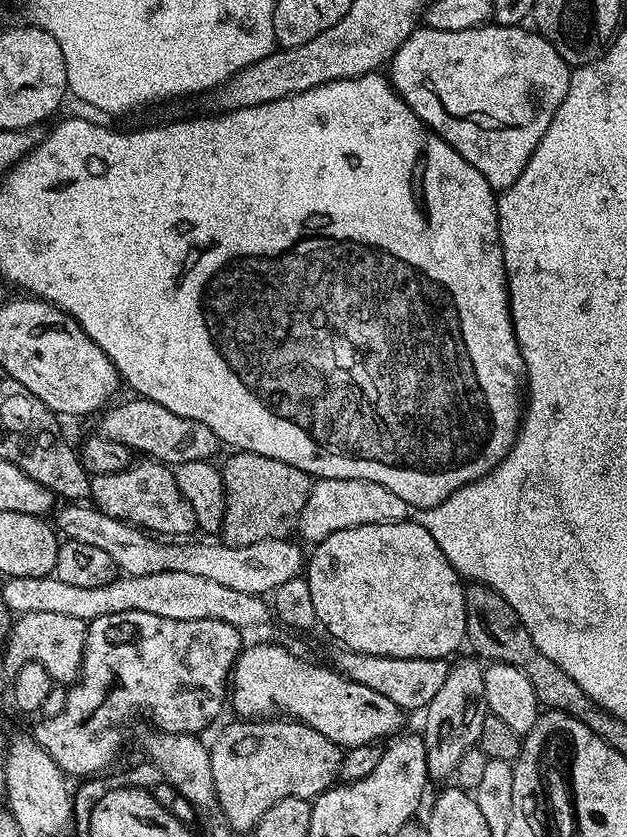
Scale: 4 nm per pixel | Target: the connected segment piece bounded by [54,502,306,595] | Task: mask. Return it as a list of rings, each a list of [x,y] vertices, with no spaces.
[[[82,502],[65,503],[54,519],[57,531],[67,540],[101,547],[109,554],[117,569],[128,576],[145,576],[158,573],[184,573],[213,579],[222,586],[232,587],[242,593],[265,595],[274,592],[277,586],[290,582],[303,573],[306,554],[288,538],[263,539],[253,545],[230,547],[223,542],[194,542],[195,540],[165,540],[151,533],[110,518],[99,508]]]

